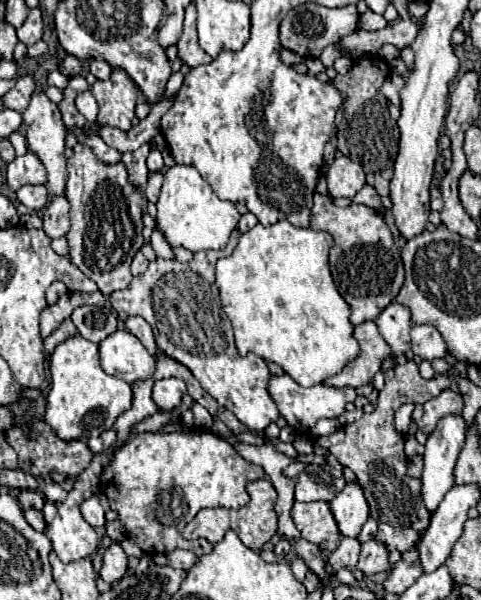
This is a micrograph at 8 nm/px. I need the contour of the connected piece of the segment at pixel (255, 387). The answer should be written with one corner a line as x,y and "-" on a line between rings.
239,229
231,233
231,241
225,249
199,251
189,263
155,259
143,275
133,277
129,287
115,291
109,301
121,321
139,315
151,323
159,351
189,367
201,387
215,397
221,407
229,409
249,431
261,433
279,419
277,405
267,391
271,371
261,357
241,357
235,349
233,329
221,309
219,289
215,285
215,263
219,257
229,257
233,253
237,239

